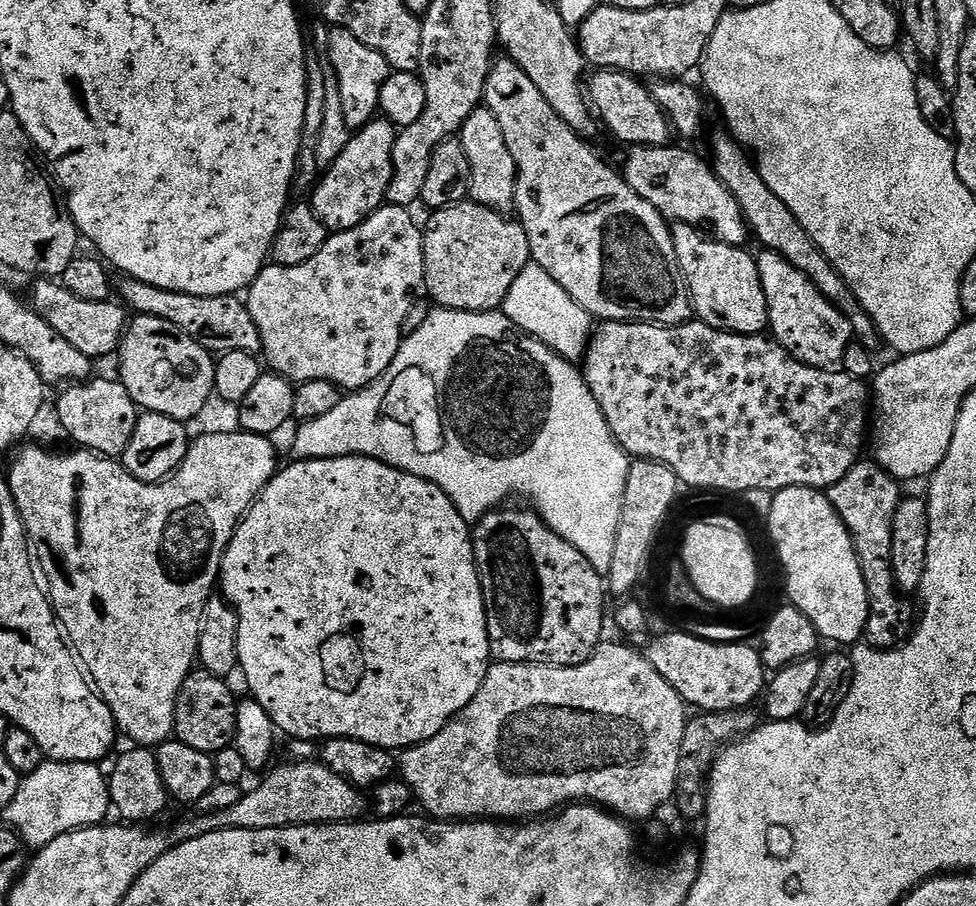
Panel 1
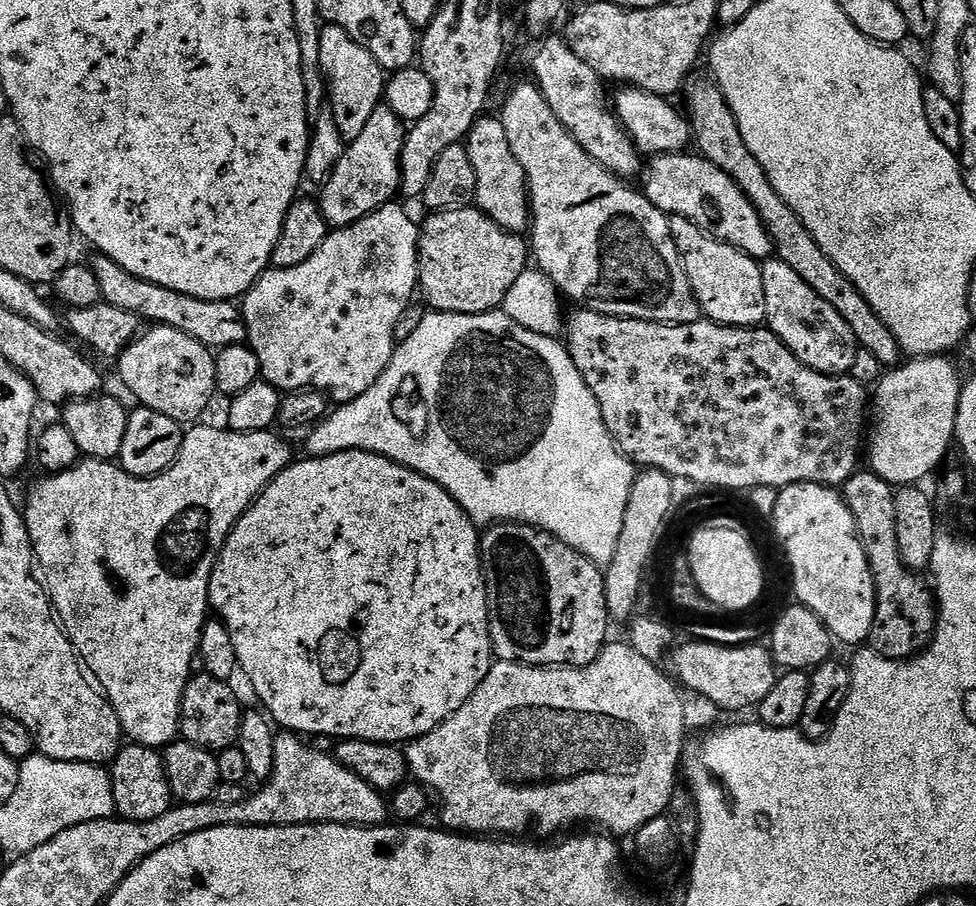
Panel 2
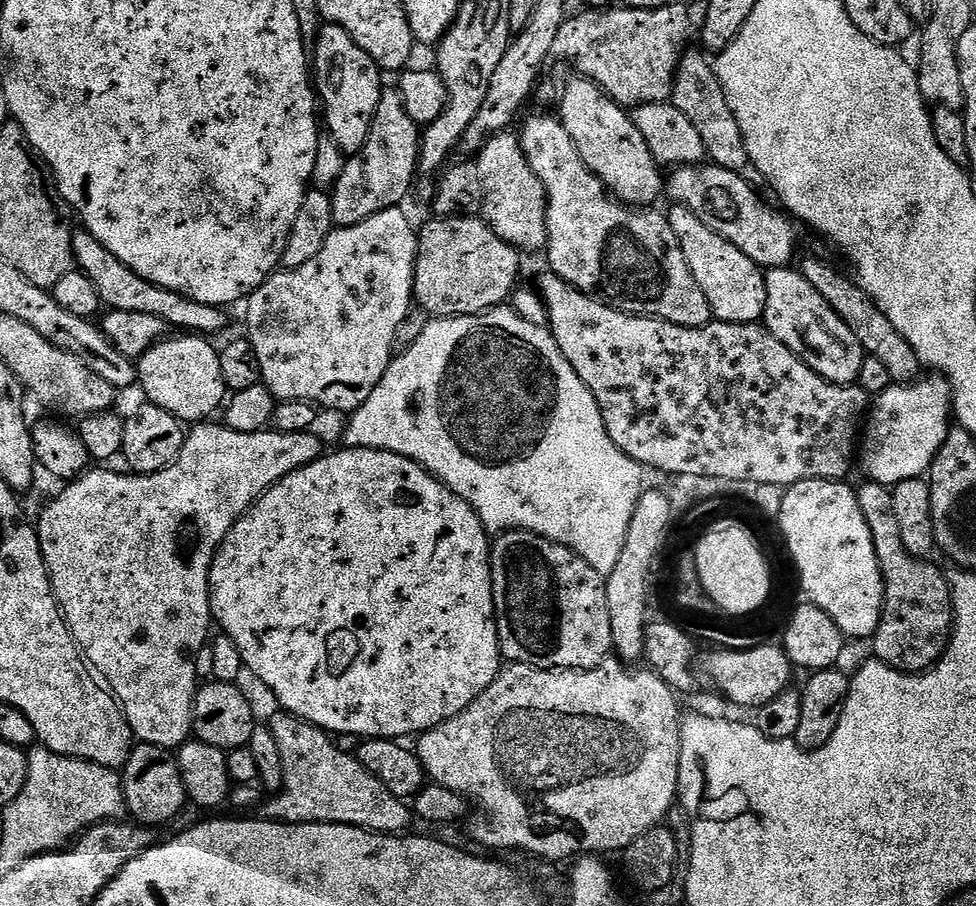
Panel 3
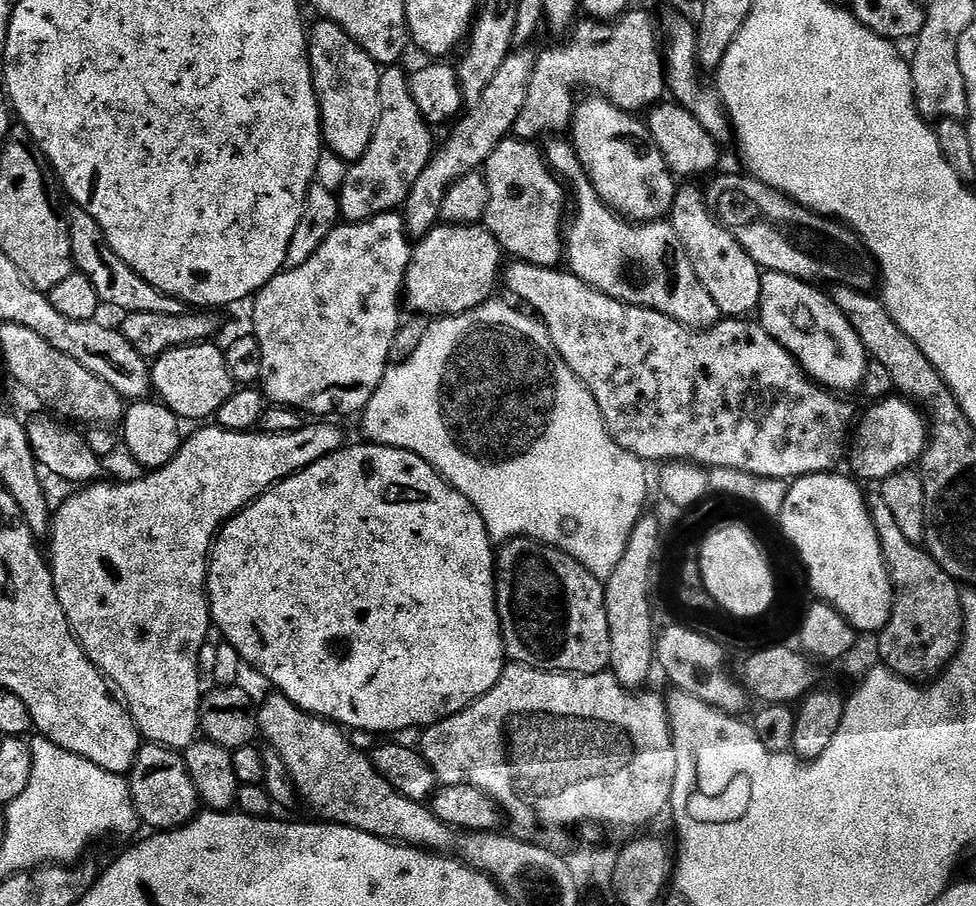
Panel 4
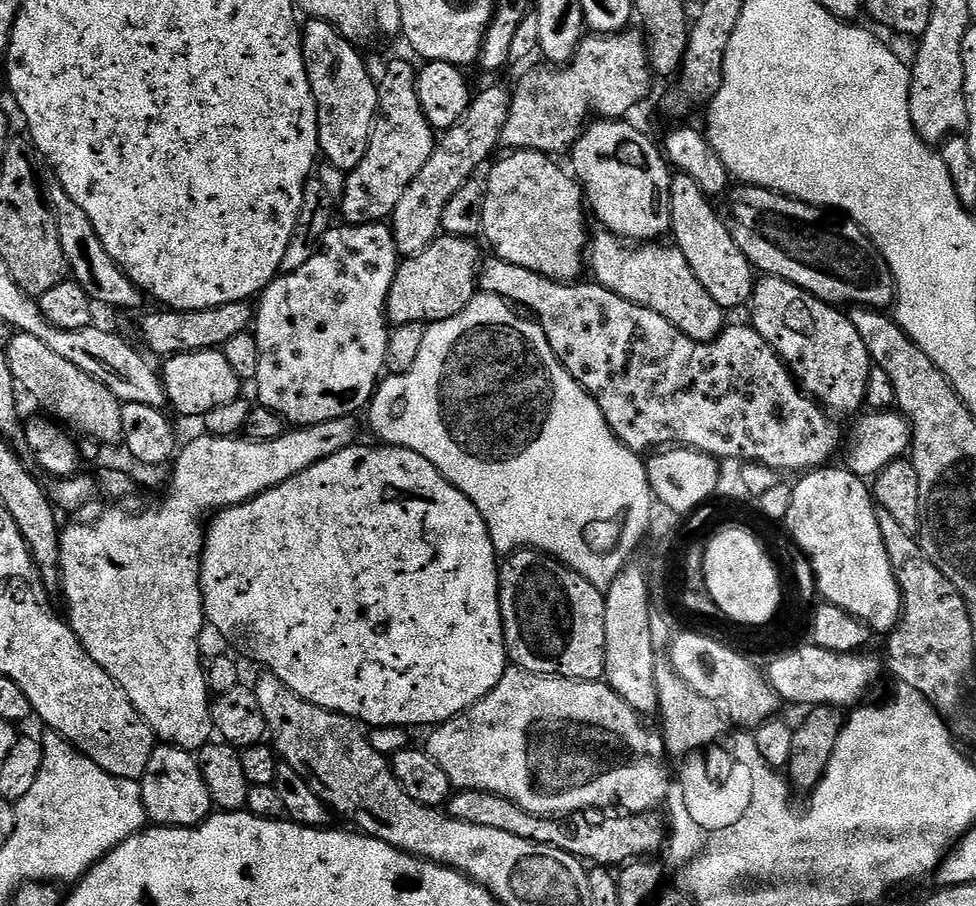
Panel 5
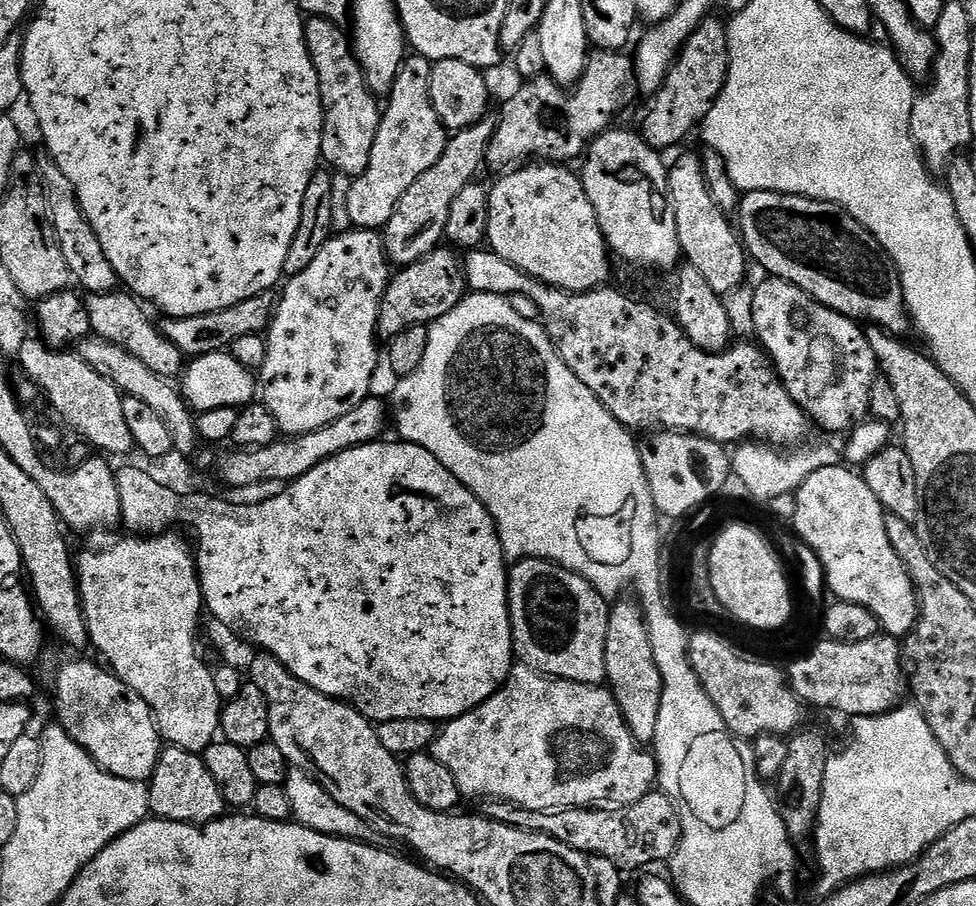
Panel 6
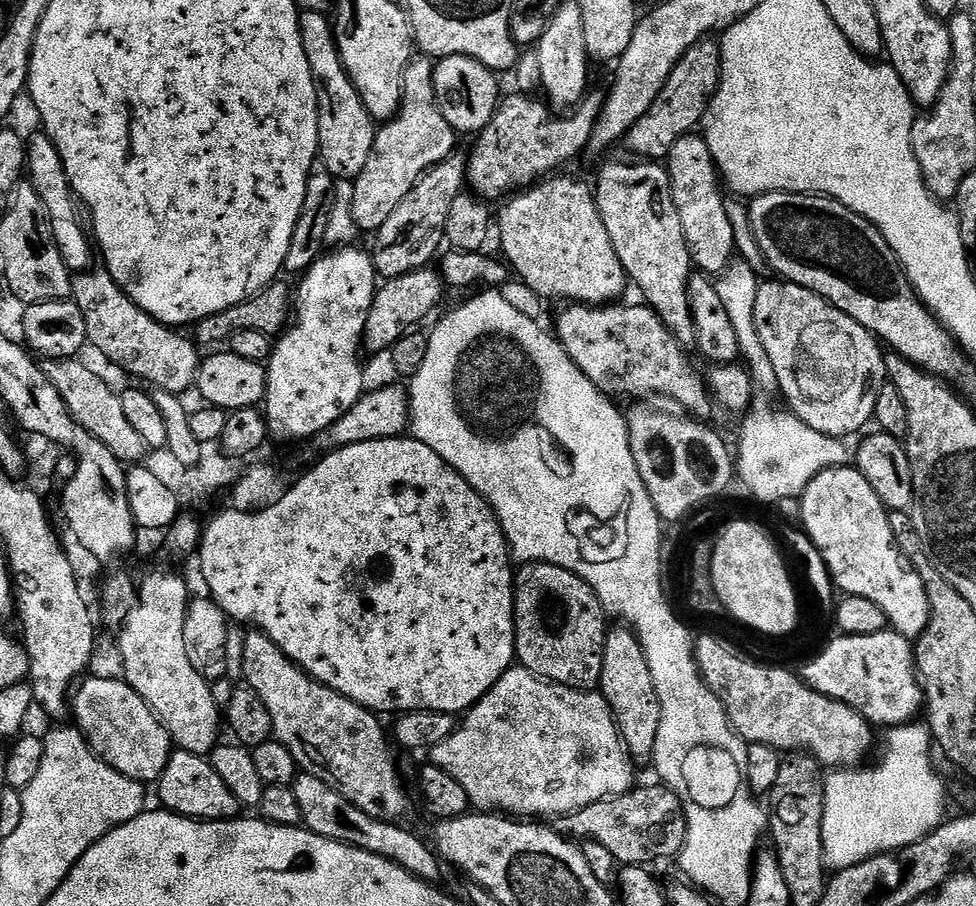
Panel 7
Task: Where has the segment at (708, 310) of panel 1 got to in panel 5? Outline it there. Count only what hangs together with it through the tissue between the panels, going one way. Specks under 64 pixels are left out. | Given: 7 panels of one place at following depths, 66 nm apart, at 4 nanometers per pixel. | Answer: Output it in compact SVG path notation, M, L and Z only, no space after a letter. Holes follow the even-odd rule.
M683 174L673 175L670 186L670 210L672 211L670 236L675 247L680 248L682 254L686 254L686 262L690 262L690 270L694 270L694 276L702 282L702 286L706 286L706 292L710 294L710 298L714 298L714 302L718 302L718 306L722 306L726 310L740 308L743 304L745 307L752 299L752 292L756 289L758 276L751 262L746 258L746 254L742 254L738 242L734 242L732 229L726 223L725 217L721 213L720 217L712 209L712 204L713 201L702 190L702 186L698 186L698 182L694 182L694 178Z

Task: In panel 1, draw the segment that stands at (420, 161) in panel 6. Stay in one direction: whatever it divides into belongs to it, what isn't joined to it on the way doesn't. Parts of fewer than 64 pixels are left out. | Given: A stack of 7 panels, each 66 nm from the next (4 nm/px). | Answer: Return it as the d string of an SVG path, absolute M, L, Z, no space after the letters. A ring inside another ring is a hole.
M374 118L355 134L349 135L346 150L338 154L338 158L319 177L318 183L311 189L310 203L314 214L322 218L322 222L328 227L329 233L345 232L354 226L358 226L366 217L372 216L385 203L388 187L392 181L392 155L394 154L394 142L398 135L395 124L383 118Z

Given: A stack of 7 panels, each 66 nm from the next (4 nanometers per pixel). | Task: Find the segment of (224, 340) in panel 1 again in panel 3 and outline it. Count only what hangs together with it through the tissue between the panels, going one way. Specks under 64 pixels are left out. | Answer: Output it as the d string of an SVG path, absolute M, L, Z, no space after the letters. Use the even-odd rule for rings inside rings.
M76 230L72 233L72 259L75 267L94 282L98 289L101 305L111 310L139 310L141 314L158 314L169 329L183 330L188 334L199 334L205 338L216 338L216 335L228 324L228 316L223 307L214 304L194 302L174 290L166 290L146 282L134 270L130 270L121 260L114 258L94 234L86 230Z

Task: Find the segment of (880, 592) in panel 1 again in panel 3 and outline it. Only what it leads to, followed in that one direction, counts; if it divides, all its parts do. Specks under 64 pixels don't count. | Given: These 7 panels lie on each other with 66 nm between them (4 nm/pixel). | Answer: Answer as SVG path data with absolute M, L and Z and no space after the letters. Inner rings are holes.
M864 482L864 485L856 488L856 497L858 506L862 506L862 518L866 518L866 526L870 526L874 550L878 554L878 566L884 579L882 618L878 622L878 630L870 638L871 655L899 672L925 672L942 658L942 654L948 649L948 640L952 636L954 613L949 577L943 576L931 564L933 562L931 559L910 554L906 546L902 546L902 533L898 530L898 517L894 515L894 498L889 485Z

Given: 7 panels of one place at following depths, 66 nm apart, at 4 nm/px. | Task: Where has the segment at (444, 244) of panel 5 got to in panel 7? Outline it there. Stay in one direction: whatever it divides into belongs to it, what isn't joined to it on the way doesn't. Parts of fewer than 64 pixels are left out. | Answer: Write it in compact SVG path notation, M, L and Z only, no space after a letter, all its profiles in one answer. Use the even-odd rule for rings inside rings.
M432 266L419 268L393 280L384 280L376 289L376 297L366 318L363 351L387 353L402 337L423 325L420 323L439 306L444 292L444 277Z

